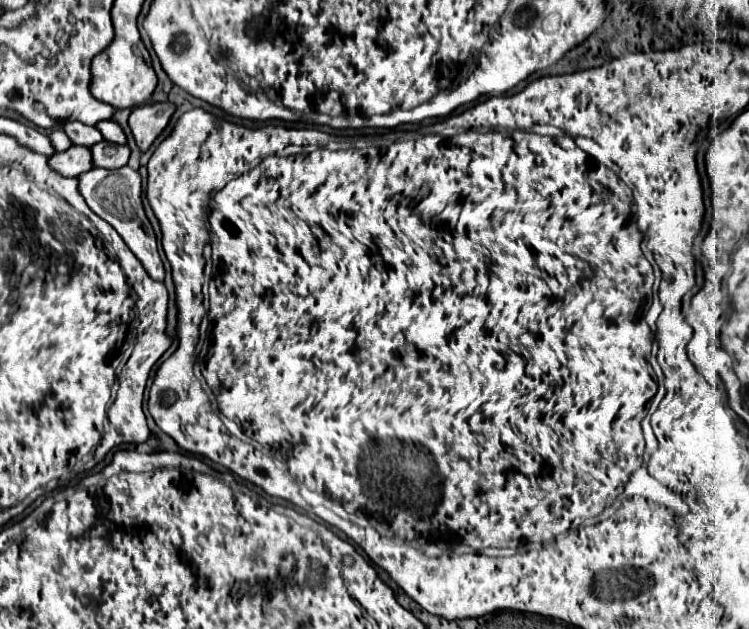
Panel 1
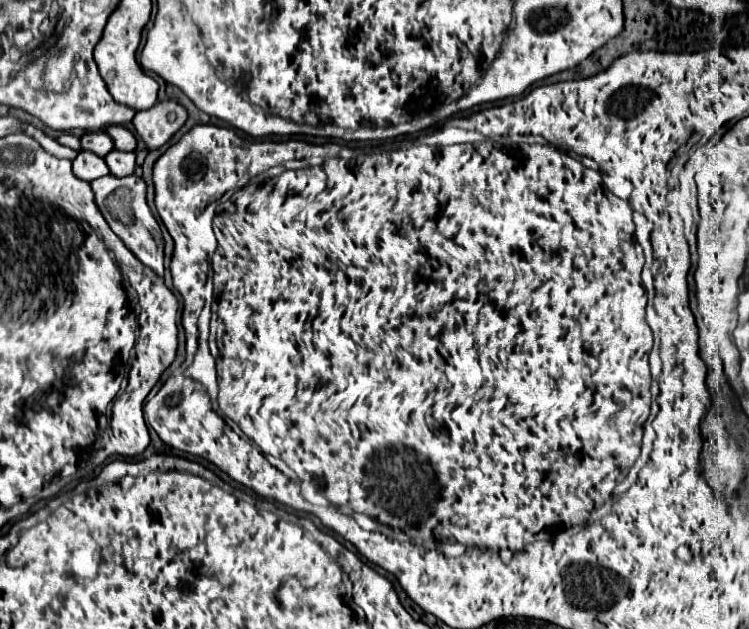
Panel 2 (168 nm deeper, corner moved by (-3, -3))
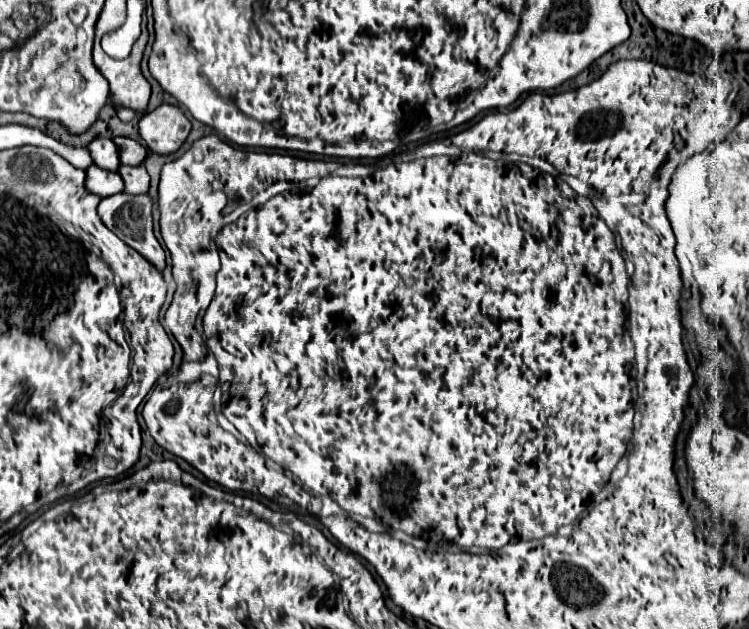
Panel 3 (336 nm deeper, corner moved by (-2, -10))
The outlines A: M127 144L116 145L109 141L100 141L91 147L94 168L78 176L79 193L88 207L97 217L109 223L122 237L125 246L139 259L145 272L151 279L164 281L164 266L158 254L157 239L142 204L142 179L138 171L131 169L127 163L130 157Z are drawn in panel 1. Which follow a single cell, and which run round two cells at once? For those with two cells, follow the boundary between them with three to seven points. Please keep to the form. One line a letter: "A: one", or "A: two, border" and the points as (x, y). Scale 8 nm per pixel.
A: two, border (126, 165), (112, 169), (94, 166)

